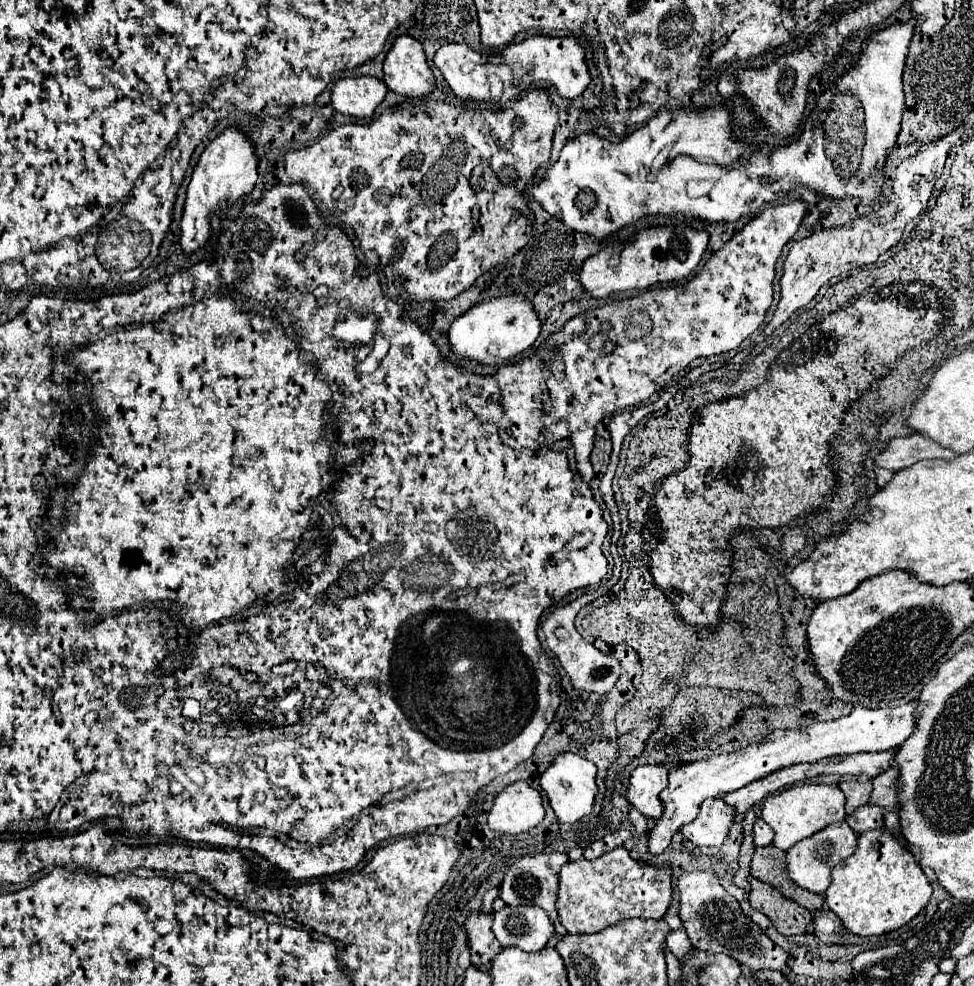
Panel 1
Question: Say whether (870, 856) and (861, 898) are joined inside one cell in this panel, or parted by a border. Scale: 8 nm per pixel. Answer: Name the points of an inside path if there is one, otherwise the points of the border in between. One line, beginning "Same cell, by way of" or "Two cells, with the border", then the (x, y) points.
Same cell, by way of (864, 877)

